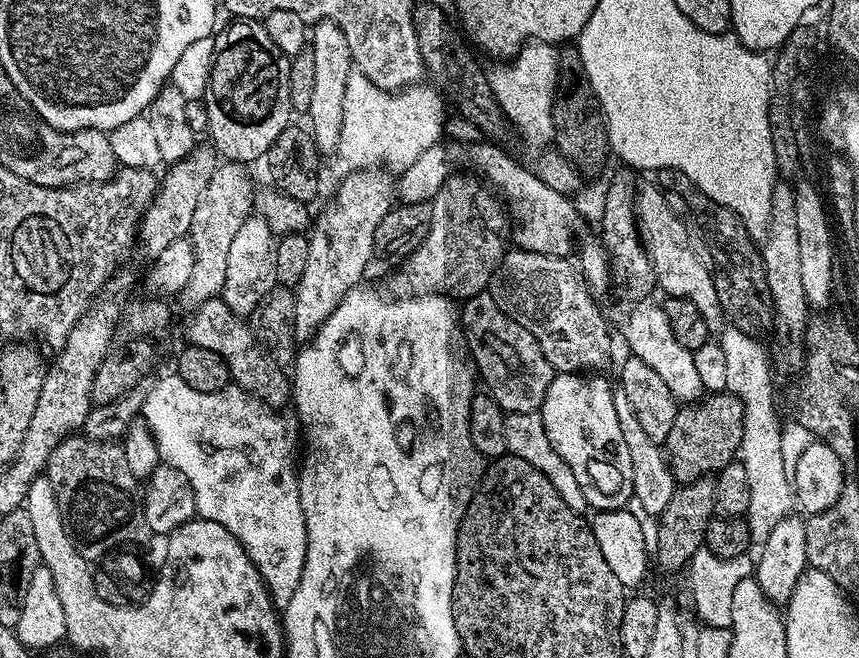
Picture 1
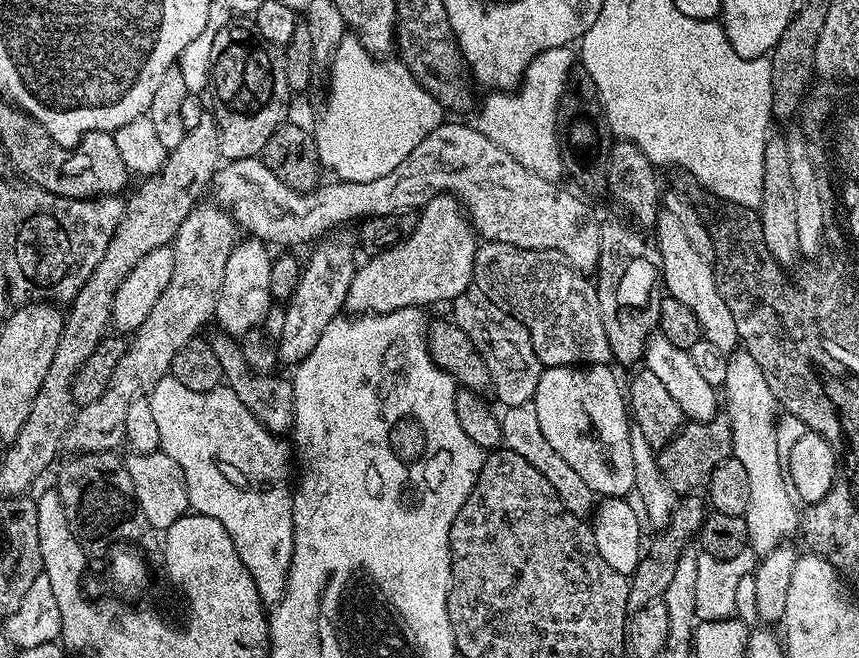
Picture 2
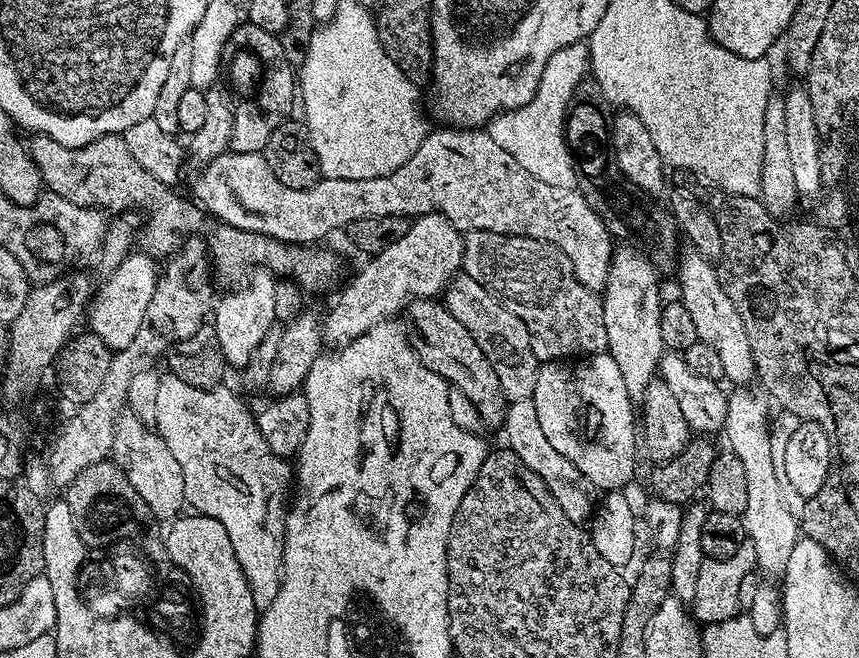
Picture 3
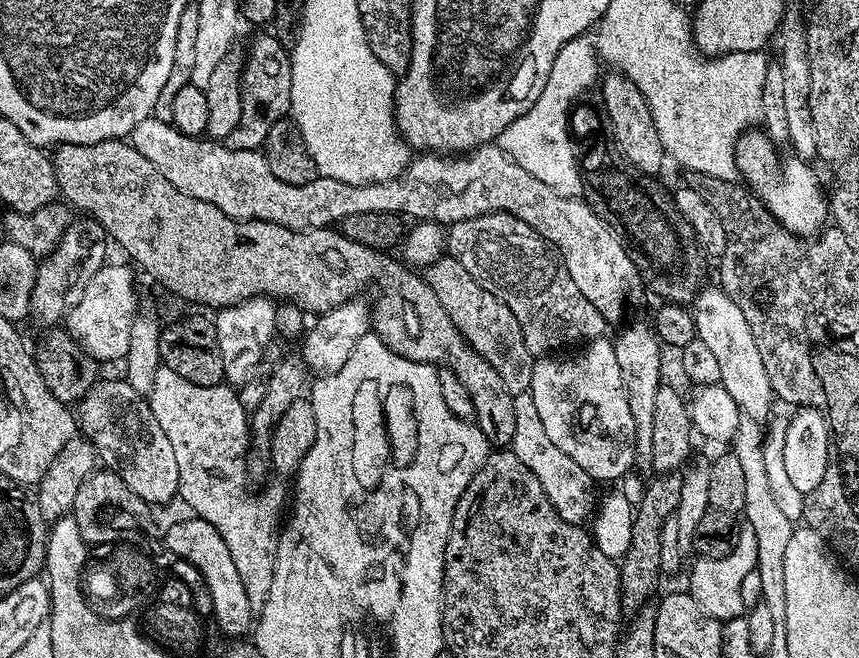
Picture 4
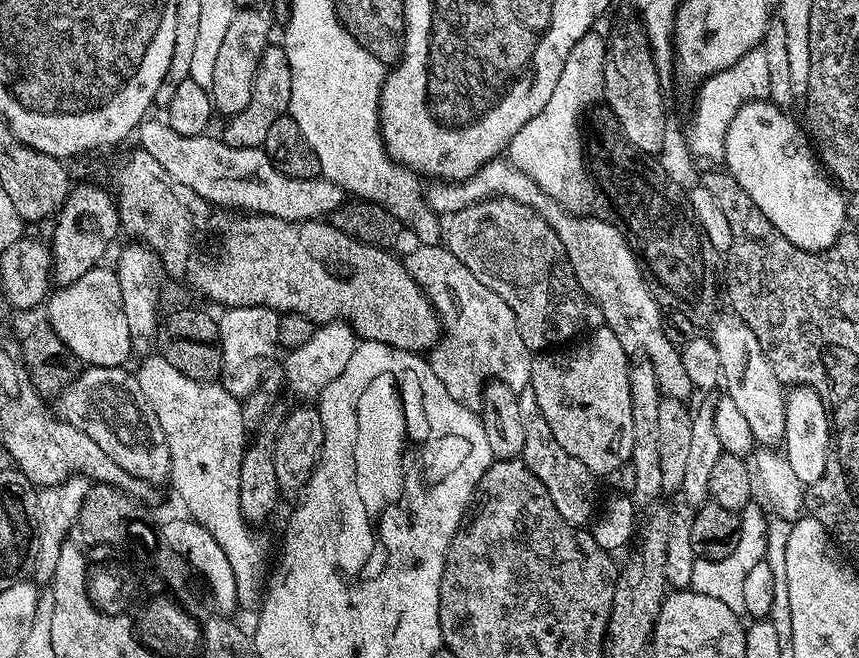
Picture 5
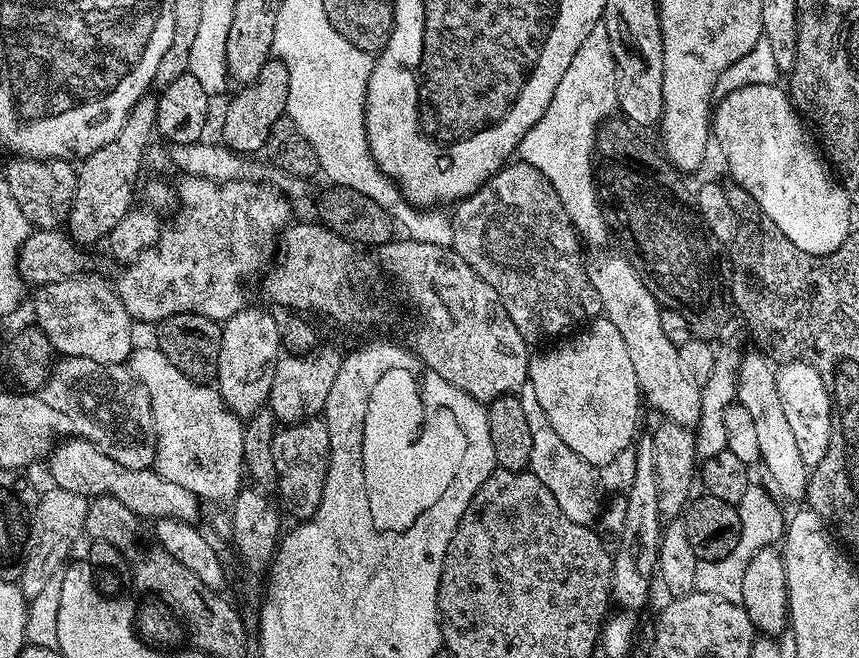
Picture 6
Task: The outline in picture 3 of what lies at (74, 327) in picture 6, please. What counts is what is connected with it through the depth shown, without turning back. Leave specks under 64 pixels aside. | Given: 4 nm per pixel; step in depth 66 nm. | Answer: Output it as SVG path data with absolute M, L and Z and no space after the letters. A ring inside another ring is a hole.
M133 250L113 272L103 277L104 285L95 289L86 312L86 324L90 327L91 335L101 340L105 346L119 350L130 346L142 326L142 318L146 318L146 306L150 306L150 298L154 295L158 279L158 264L153 257L146 253Z

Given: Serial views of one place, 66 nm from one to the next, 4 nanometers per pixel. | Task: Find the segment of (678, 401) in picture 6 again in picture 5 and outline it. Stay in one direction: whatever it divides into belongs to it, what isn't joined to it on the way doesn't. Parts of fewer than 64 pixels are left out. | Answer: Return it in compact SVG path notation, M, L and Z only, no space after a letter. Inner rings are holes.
M504 158L483 164L473 176L465 180L432 182L426 188L428 207L440 218L447 218L453 212L471 204L501 196L525 204L527 208L533 208L552 227L566 250L566 258L570 262L572 273L576 275L580 289L586 293L592 304L600 308L603 323L610 330L614 330L614 334L618 334L618 342L622 342L629 354L642 354L643 359L648 360L650 366L654 366L654 378L657 379L664 396L687 401L687 396L693 395L694 389L690 377L686 375L686 369L682 367L679 347L671 344L663 334L661 305L653 289L649 288L644 280L640 262L630 250L628 239L613 224L607 224L595 214L567 212L536 185L534 178L522 174Z

